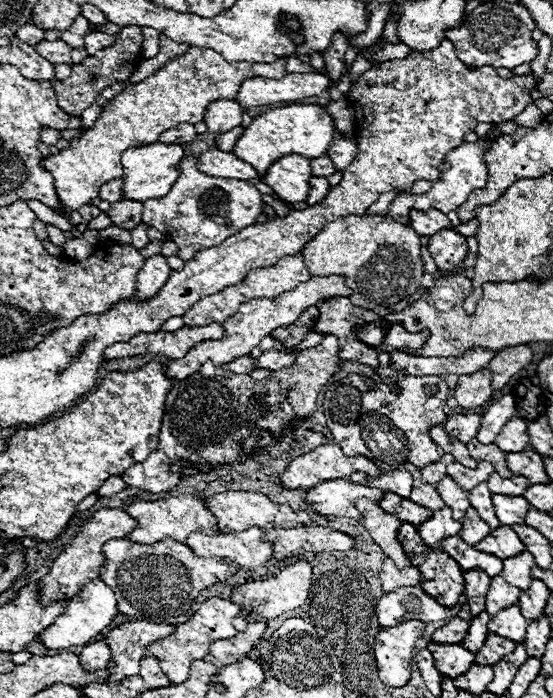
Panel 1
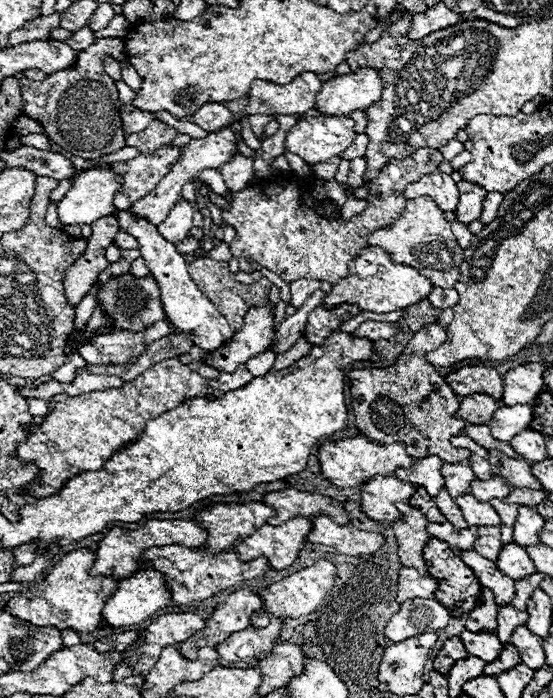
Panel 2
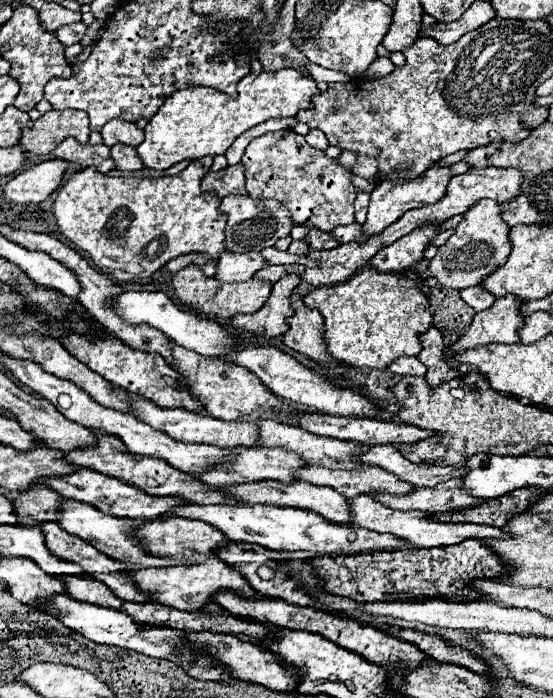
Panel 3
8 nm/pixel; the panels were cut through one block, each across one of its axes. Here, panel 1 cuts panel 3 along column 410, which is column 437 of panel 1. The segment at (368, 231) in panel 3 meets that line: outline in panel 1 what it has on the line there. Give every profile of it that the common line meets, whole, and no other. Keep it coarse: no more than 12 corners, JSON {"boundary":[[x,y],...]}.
{"boundary":[[512,120],[454,148],[426,194],[404,192],[388,216],[408,224],[410,208],[456,210],[486,186],[484,152],[514,134]]}

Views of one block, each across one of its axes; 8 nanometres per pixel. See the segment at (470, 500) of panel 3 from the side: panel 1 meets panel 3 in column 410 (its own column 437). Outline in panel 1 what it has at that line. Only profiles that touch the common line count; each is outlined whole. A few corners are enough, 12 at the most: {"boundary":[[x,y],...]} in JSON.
{"boundary":[[406,464],[414,476],[410,500],[432,512],[446,506],[436,488],[420,478],[420,468]]}

